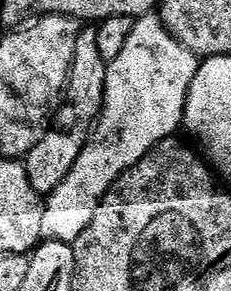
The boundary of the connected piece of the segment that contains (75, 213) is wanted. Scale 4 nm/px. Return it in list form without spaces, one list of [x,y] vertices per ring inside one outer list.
[[[158,16],[138,18],[121,55],[107,67],[103,111],[81,151],[73,171],[46,198],[41,219],[43,241],[74,243],[93,223],[99,200],[111,190],[111,185],[129,167],[133,167],[157,143],[174,138],[183,125],[187,96],[197,75],[200,58],[190,53],[163,26]]]

